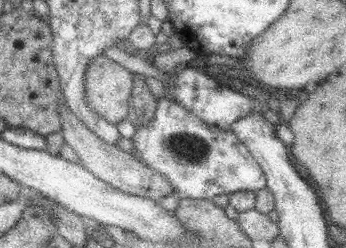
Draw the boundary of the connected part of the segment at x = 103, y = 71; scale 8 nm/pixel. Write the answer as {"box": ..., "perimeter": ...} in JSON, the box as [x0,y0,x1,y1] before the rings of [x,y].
{"box":[86,55,134,125],"perimeter":[[[98,55],[91,60],[86,69],[87,101],[90,102],[95,113],[115,125],[128,116],[133,88],[134,77],[127,68],[118,63],[118,59],[112,60],[109,57]]]}

